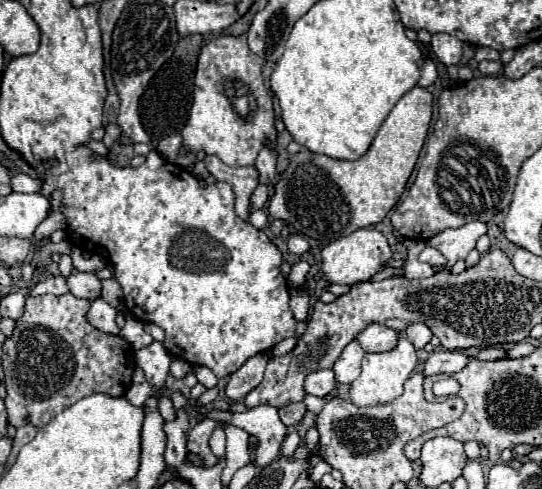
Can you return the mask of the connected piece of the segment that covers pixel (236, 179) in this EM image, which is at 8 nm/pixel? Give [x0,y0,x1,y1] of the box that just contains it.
[204,157,258,223]

